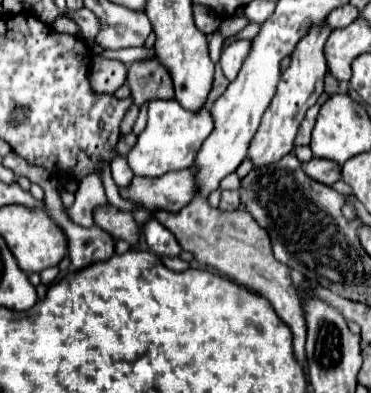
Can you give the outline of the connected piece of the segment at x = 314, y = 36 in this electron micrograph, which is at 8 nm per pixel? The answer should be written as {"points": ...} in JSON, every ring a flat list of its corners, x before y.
{"points":[[326,22,310,26,310,30,302,36,298,46,290,54,290,66,282,74,282,78,278,82,278,90,276,90,266,114,262,116,260,128,258,128,258,132,256,132,256,136,254,136,252,144,250,144,250,150,248,150,248,156,252,158,254,166,274,164,284,154,292,152,294,136,298,132,298,126,300,126,306,110,310,106,314,106,314,102,318,100,318,96,324,90,324,76,326,76,324,42,330,36,330,32,332,30,326,26]]}

